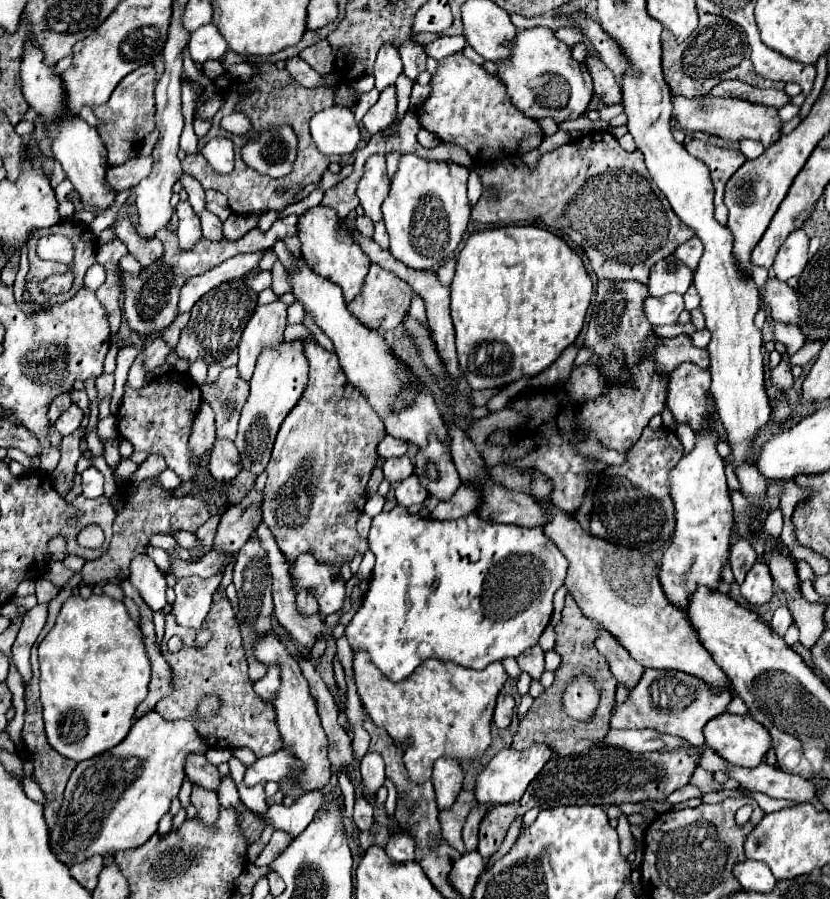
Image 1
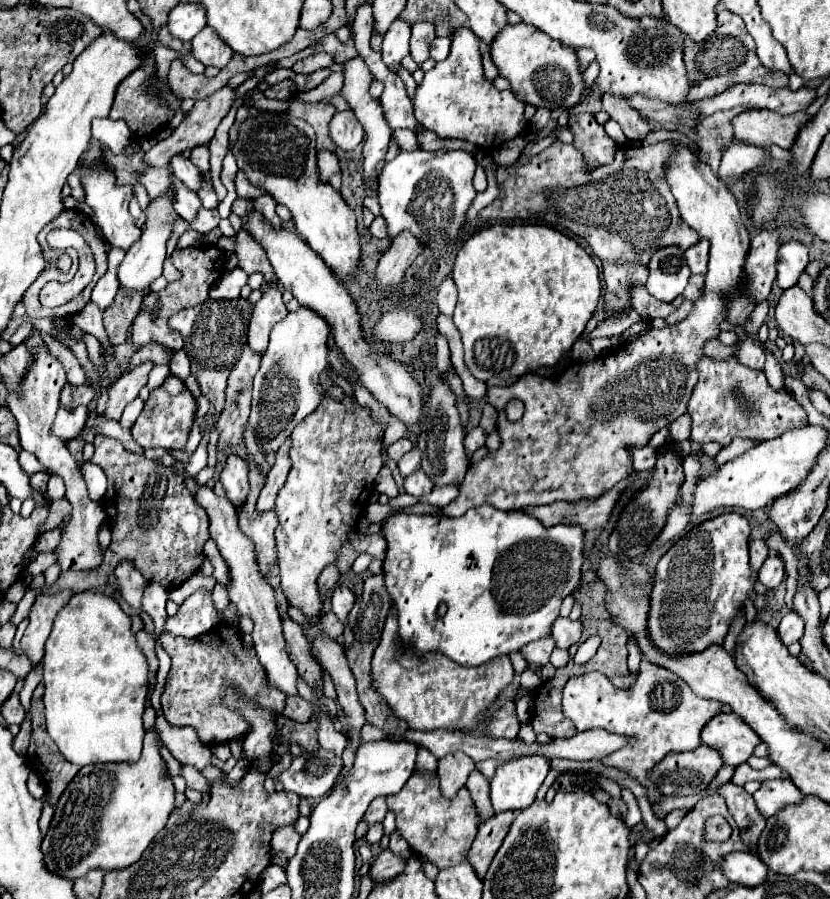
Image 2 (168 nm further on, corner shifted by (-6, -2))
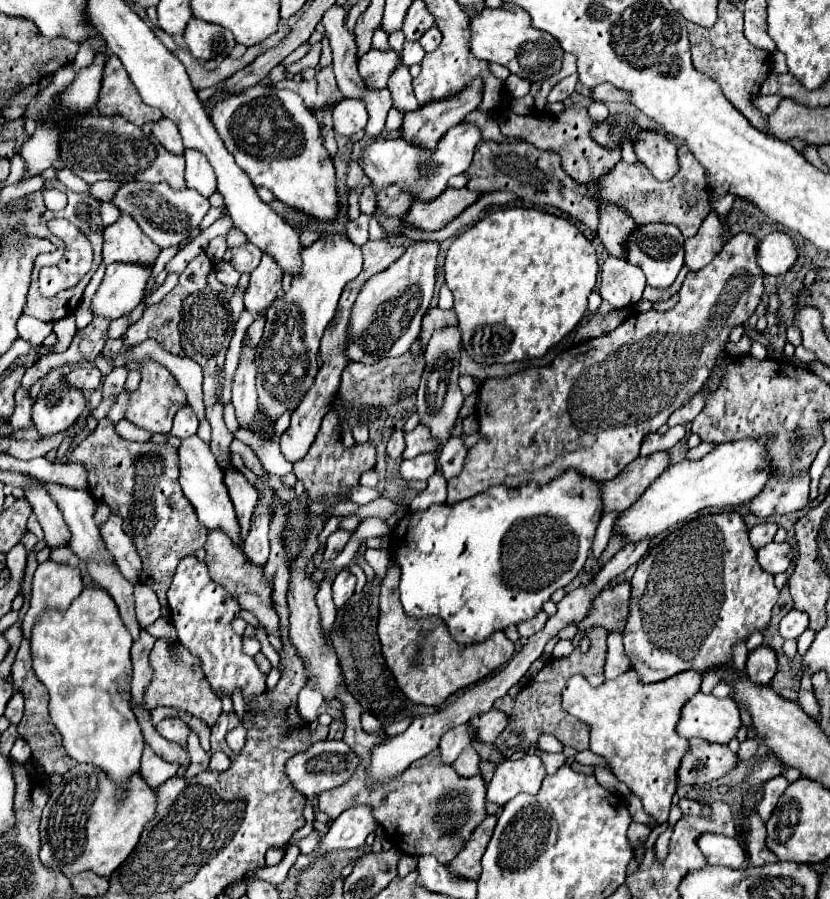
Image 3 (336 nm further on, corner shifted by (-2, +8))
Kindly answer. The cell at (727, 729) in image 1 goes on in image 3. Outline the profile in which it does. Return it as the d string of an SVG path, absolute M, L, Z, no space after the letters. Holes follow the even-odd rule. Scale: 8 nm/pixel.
M697 693L683 707L677 733L685 739L699 737L711 743L727 745L739 731L739 707L731 697L717 699L715 695Z

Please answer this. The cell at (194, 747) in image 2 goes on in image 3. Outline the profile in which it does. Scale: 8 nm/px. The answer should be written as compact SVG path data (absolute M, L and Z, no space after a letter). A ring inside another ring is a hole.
M163 719L159 725L157 725L157 731L161 737L173 741L173 743L187 743L187 737L189 737L189 725L185 725L181 719Z

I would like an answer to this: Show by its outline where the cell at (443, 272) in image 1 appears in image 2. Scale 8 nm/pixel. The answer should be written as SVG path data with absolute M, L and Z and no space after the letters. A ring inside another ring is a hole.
M447 277L441 287L439 287L439 293L437 293L437 307L443 315L453 315L453 309L455 309L455 303L457 303L457 291L455 291L455 283L451 277Z

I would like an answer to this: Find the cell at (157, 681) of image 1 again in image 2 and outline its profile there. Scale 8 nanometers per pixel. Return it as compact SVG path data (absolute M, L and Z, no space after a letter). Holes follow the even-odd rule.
M121 559L121 563L115 567L115 575L119 579L121 595L123 599L135 607L141 609L141 595L147 587L147 579L141 575L141 571L127 559Z

